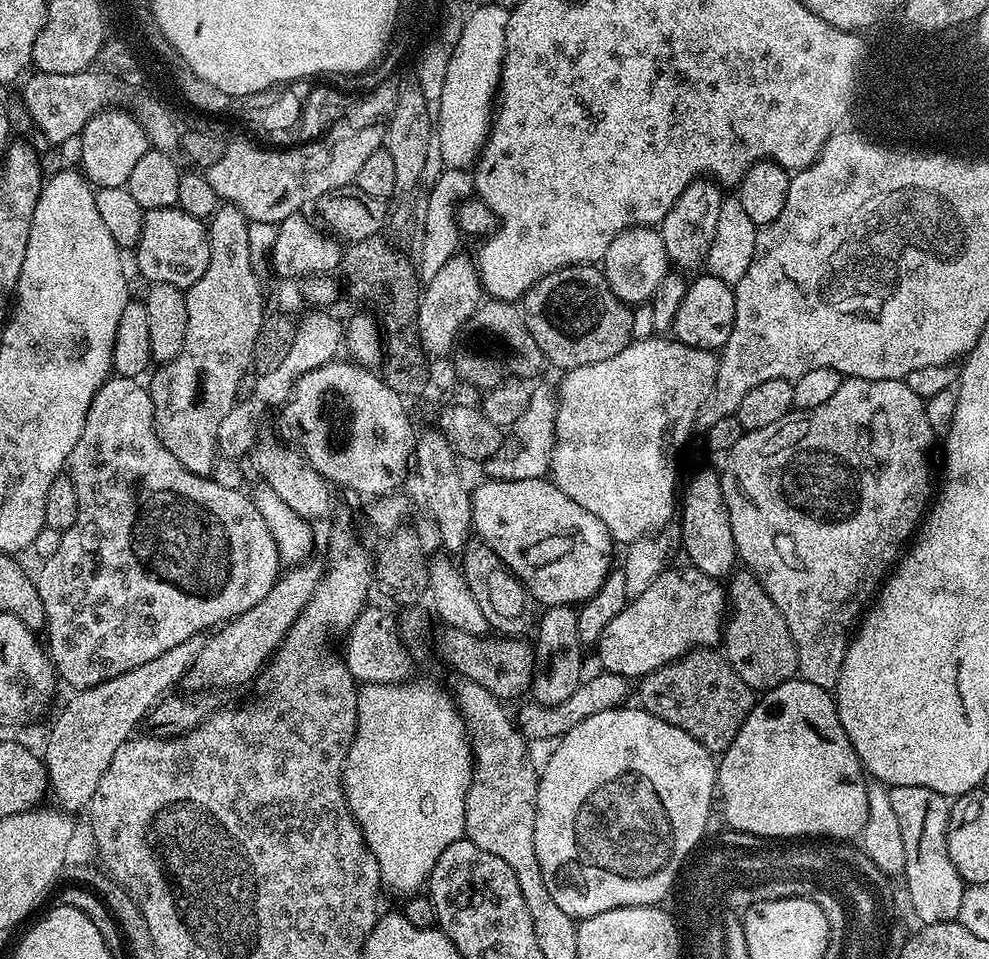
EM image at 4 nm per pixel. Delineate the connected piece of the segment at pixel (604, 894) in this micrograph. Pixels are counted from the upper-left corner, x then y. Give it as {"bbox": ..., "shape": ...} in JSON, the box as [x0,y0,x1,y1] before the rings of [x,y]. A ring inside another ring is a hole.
{"bbox":[534,707,718,921],"shape":[[[628,707],[607,708],[602,710],[602,714],[593,714],[592,717],[578,722],[578,726],[574,726],[566,735],[555,741],[556,749],[553,750],[552,757],[542,764],[538,772],[540,781],[534,818],[534,854],[538,854],[538,866],[542,866],[542,882],[546,882],[546,890],[550,890],[550,895],[554,897],[554,902],[558,902],[559,908],[566,910],[566,914],[570,914],[577,921],[626,906],[659,905],[660,899],[671,890],[672,883],[673,888],[677,883],[682,865],[691,857],[692,851],[702,843],[709,831],[708,818],[712,814],[712,804],[714,808],[714,797],[718,792],[718,764],[713,753],[706,751],[694,738],[690,738],[686,730],[678,730],[678,726],[662,722],[662,718],[650,714],[642,707]]]}

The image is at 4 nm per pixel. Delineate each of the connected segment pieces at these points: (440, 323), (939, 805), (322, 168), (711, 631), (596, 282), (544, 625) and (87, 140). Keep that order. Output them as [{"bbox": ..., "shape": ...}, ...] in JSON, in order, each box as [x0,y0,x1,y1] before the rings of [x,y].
[{"bbox":[416,254,482,357],"shape":[[[455,254],[450,257],[438,274],[427,282],[420,294],[420,307],[416,313],[416,325],[420,331],[420,344],[429,357],[443,357],[453,351],[452,343],[460,327],[477,315],[482,303],[480,275],[471,255]]]},{"bbox":[890,786,966,925],"shape":[[[898,786],[890,791],[890,803],[902,829],[902,846],[906,846],[902,881],[913,915],[923,925],[955,921],[966,885],[958,870],[954,870],[954,862],[950,862],[950,850],[946,850],[949,797],[926,786]]]},{"bbox":[206,122,384,226],"shape":[[[341,122],[329,129],[323,136],[305,143],[277,150],[275,147],[261,146],[251,139],[239,143],[235,139],[225,147],[222,158],[214,162],[206,170],[210,186],[214,186],[214,194],[220,196],[221,201],[235,204],[242,214],[251,222],[270,222],[279,226],[282,221],[297,215],[308,203],[317,202],[330,191],[351,185],[356,175],[362,169],[370,154],[378,151],[384,142],[384,128],[379,123],[353,127],[348,122]]]},{"bbox":[594,566,726,678],"shape":[[[684,566],[681,572],[665,570],[660,572],[642,594],[629,599],[618,618],[610,618],[606,630],[594,645],[599,667],[605,672],[613,672],[625,678],[642,678],[671,660],[678,660],[694,648],[712,648],[719,645],[726,619],[726,588],[717,577],[707,576],[697,568]]]},{"bbox":[522,264,634,370],"shape":[[[571,264],[559,268],[554,274],[546,274],[529,292],[522,297],[524,321],[538,346],[542,350],[545,361],[549,365],[557,364],[560,370],[590,366],[594,362],[606,362],[606,358],[614,358],[618,350],[631,344],[634,339],[632,331],[633,309],[624,304],[610,290],[603,271],[591,264]]]},{"bbox":[530,604,584,706],"shape":[[[559,604],[557,608],[548,608],[545,613],[536,628],[536,640],[534,639],[536,670],[532,674],[530,696],[535,703],[547,706],[566,702],[566,698],[570,698],[570,694],[578,690],[578,686],[582,683],[580,667],[584,664],[584,658],[580,654],[582,645],[576,625],[577,609]]]},{"bbox":[78,106,150,188],"shape":[[[109,106],[102,112],[96,112],[86,122],[78,137],[80,144],[80,164],[85,176],[96,188],[123,188],[128,183],[130,174],[134,170],[134,165],[140,161],[142,154],[150,151],[148,135],[144,133],[144,128],[140,121],[136,119],[131,111],[123,112],[119,106]]]}]

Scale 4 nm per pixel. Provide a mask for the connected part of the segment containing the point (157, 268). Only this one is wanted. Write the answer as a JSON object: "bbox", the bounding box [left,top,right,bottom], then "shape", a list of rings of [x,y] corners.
{"bbox":[134,206,210,290],"shape":[[[179,206],[175,208],[149,208],[142,222],[142,234],[134,249],[136,268],[148,279],[149,285],[169,284],[187,290],[206,274],[210,262],[210,242],[205,221],[186,214]]]}

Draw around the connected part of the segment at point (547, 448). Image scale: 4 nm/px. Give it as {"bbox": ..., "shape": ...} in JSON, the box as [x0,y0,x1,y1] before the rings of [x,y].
{"bbox":[482,382,557,482],"shape":[[[544,382],[537,383],[526,412],[512,424],[497,452],[482,464],[482,470],[485,472],[483,475],[487,479],[522,482],[526,478],[542,480],[549,475],[552,467],[552,451],[556,445],[557,399],[557,393],[553,389],[551,392]]]}

